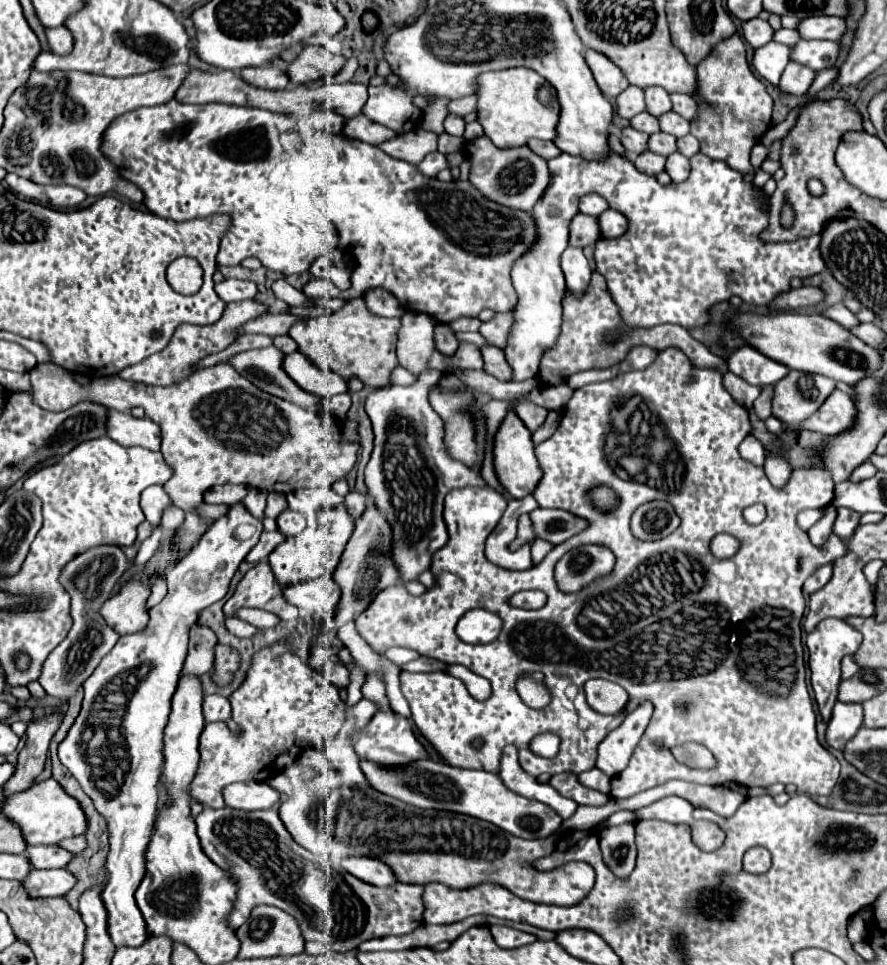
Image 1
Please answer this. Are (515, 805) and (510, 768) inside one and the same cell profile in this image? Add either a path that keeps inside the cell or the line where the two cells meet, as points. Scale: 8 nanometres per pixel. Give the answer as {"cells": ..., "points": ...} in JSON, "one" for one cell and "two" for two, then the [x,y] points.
{"cells":"two","points":[[499,775],[500,780],[502,780],[508,790],[524,798],[547,804],[560,815],[563,821]]}

